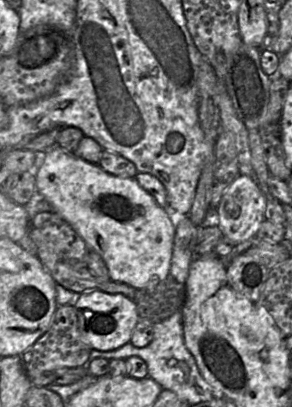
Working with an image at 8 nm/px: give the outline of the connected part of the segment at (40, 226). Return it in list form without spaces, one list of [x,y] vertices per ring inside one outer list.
[[[56,212],[37,213],[30,220],[28,235],[37,246],[37,257],[56,284],[78,294],[100,290],[109,294],[123,294],[134,299],[135,288],[111,279],[101,279],[90,272],[87,266],[87,254],[90,250],[88,245],[73,227]]]

